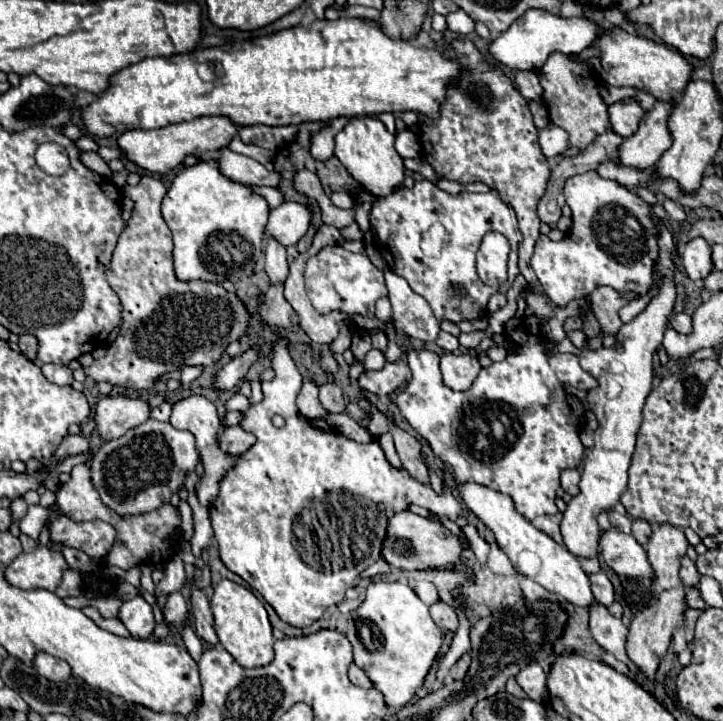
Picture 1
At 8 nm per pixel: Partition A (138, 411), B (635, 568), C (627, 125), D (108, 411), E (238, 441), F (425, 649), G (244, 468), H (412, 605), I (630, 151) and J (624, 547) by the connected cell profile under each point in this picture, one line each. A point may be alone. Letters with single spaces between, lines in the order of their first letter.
A D
B J
C
E
F H
G
I

